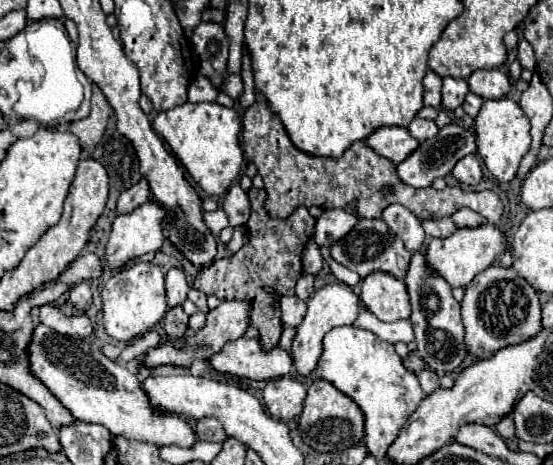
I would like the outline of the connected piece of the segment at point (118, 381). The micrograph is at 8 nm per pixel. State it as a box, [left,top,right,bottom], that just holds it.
[27,324,195,446]

